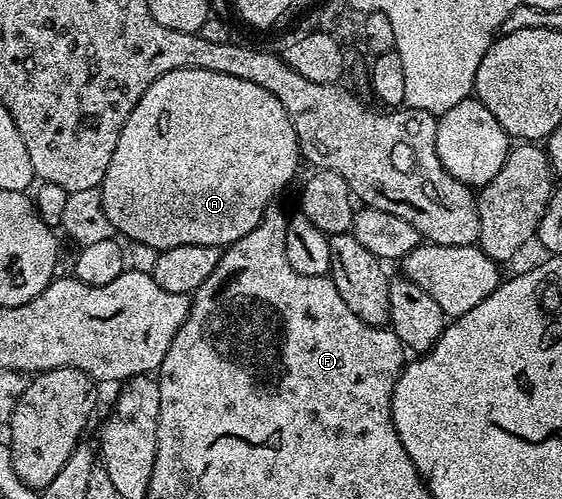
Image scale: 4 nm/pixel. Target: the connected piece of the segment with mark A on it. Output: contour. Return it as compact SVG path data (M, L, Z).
M175 69L171 73L163 73L163 77L159 77L149 86L147 93L139 97L139 105L131 109L131 117L127 117L119 133L115 153L111 153L111 165L107 165L107 173L99 188L103 197L103 213L107 213L107 221L111 221L118 236L143 241L143 245L151 245L151 249L157 252L175 249L175 245L203 245L224 249L230 243L239 241L239 237L251 233L255 225L259 225L266 209L274 206L276 199L273 198L292 181L297 163L299 164L299 152L291 117L287 117L287 109L283 109L283 105L271 93L267 93L267 89L227 73L211 73L207 69Z

